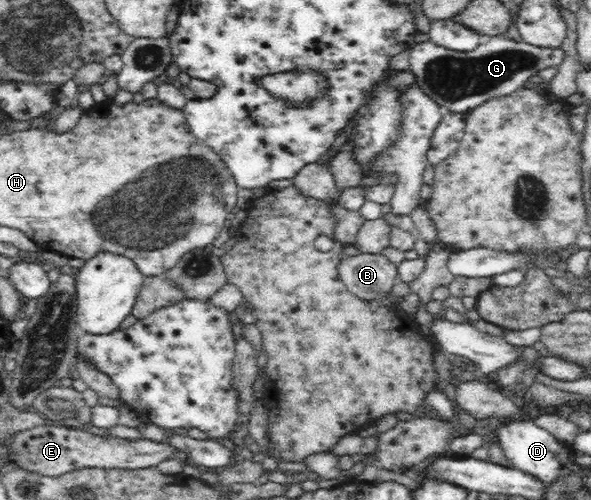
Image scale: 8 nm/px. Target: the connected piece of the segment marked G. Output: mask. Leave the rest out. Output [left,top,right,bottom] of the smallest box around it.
[409,35,564,113]

